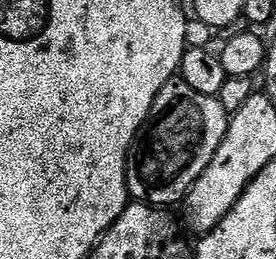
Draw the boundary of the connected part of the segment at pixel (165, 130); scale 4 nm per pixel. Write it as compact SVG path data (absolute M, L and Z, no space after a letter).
M179 80L167 82L158 92L146 120L140 125L140 131L132 142L132 150L128 154L128 193L135 201L146 202L150 206L172 208L172 205L183 203L188 197L188 189L195 184L198 176L206 172L210 160L214 160L214 152L222 144L228 131L230 115L222 108L219 97L202 96L202 92L194 92L190 84Z

